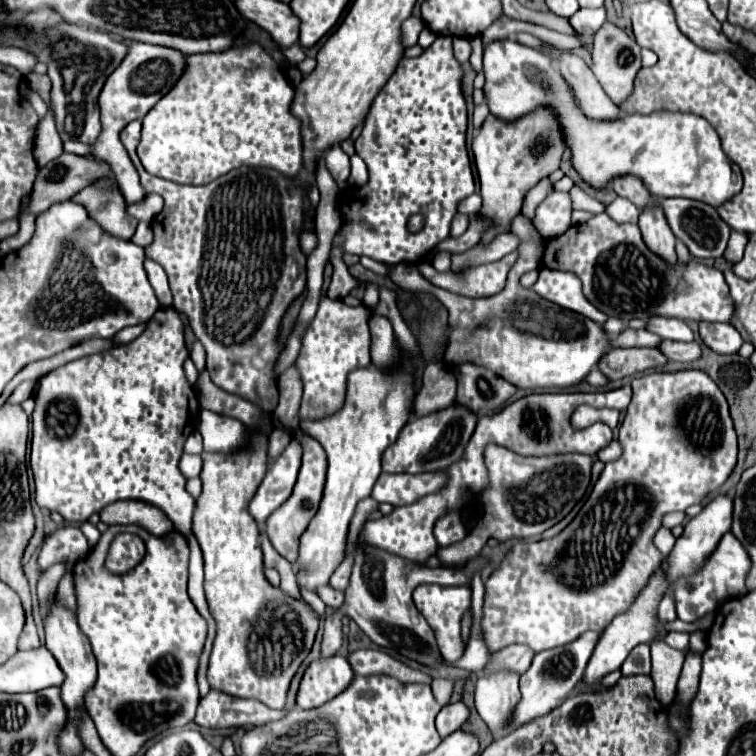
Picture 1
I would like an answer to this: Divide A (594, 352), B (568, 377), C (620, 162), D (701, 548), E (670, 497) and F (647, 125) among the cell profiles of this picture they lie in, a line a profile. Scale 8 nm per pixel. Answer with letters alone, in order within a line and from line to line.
A B
C F
D
E

